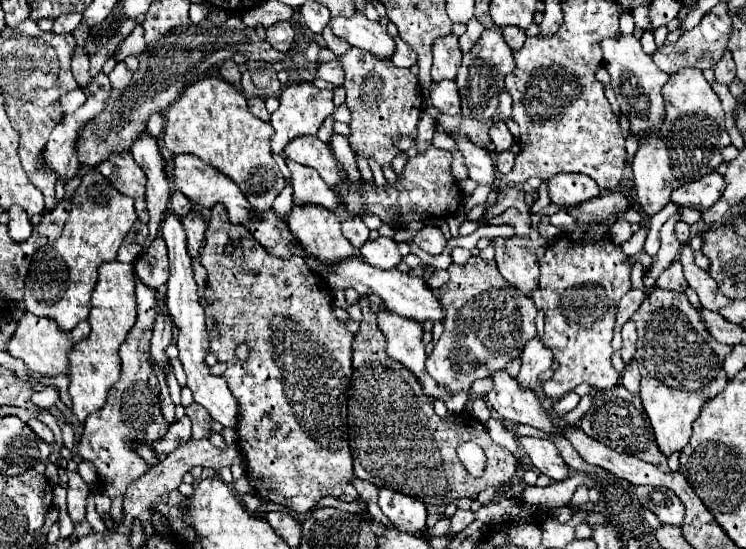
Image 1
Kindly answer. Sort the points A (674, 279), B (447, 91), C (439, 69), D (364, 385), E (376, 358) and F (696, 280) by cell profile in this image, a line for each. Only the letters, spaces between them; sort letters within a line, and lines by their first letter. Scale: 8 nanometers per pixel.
A
B
C
D E
F

